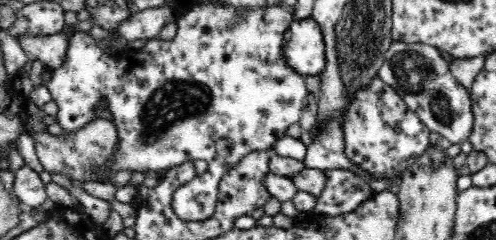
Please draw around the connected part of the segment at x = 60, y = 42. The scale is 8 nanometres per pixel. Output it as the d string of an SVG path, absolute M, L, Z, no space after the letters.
M71 33L51 34L51 36L21 36L19 44L29 61L41 60L46 69L53 71L65 64L65 52L69 48Z

